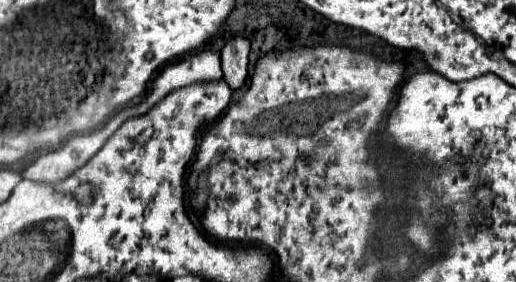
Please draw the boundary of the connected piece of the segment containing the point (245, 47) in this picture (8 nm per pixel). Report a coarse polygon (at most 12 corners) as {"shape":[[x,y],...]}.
{"shape":[[240,36],[220,52],[230,90],[246,82],[250,42]]}

